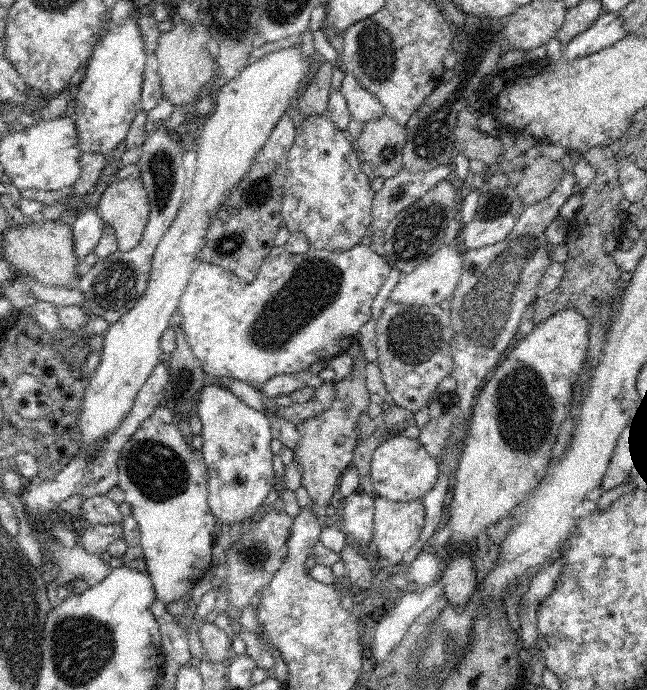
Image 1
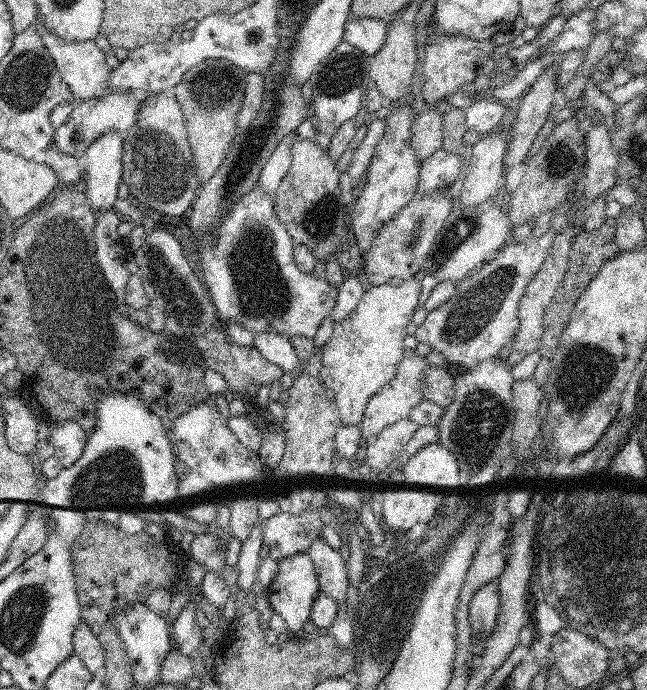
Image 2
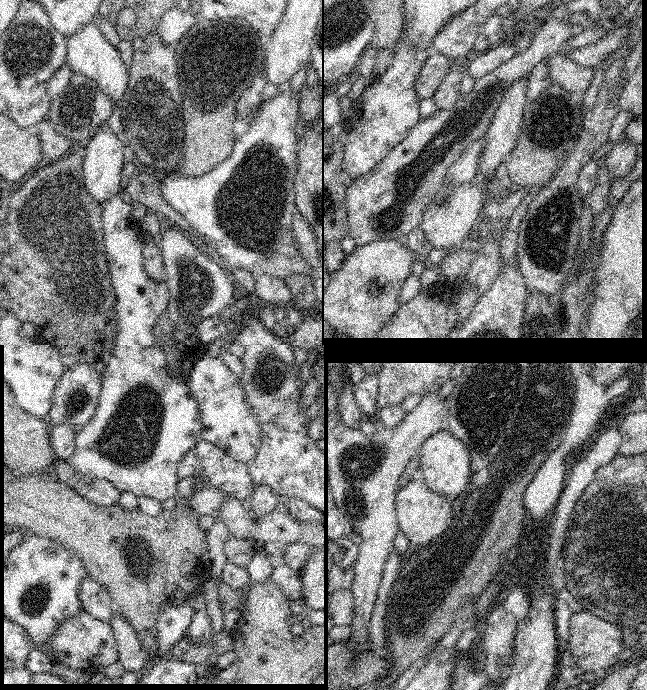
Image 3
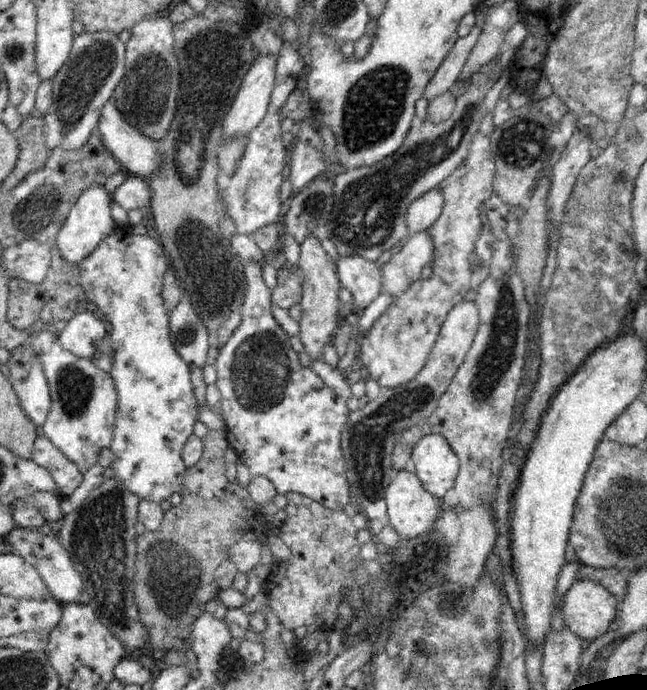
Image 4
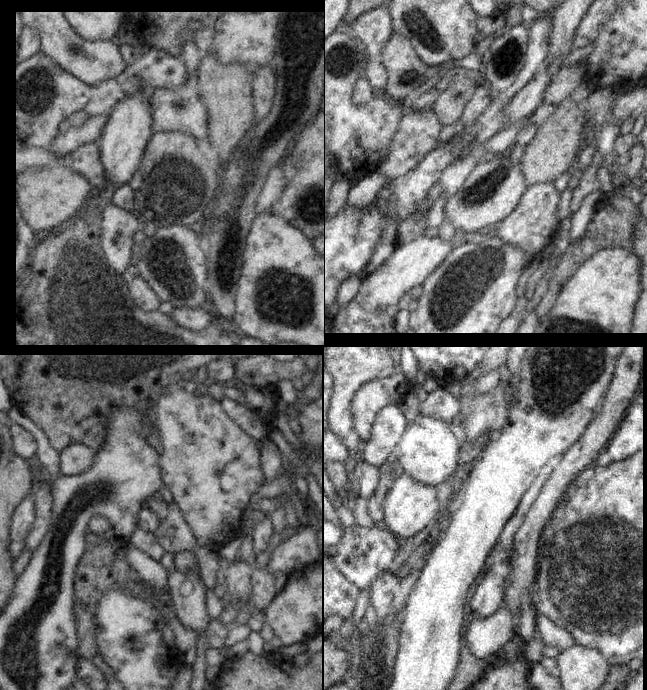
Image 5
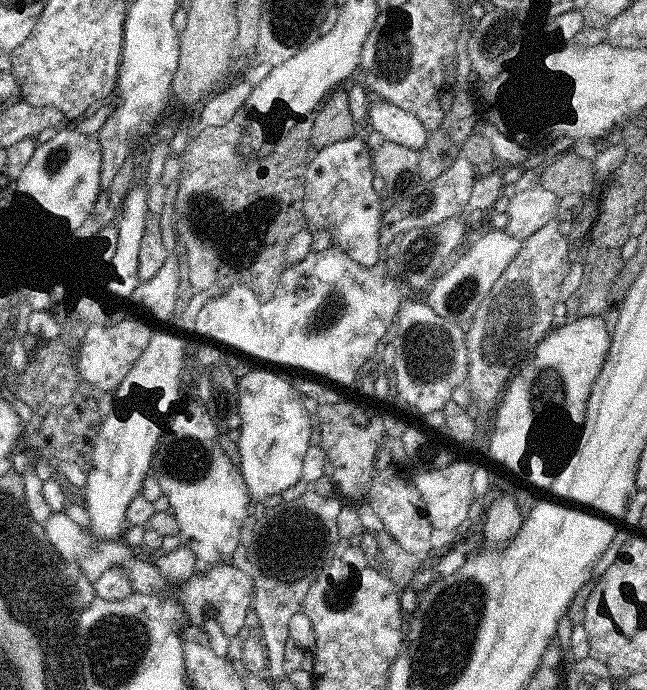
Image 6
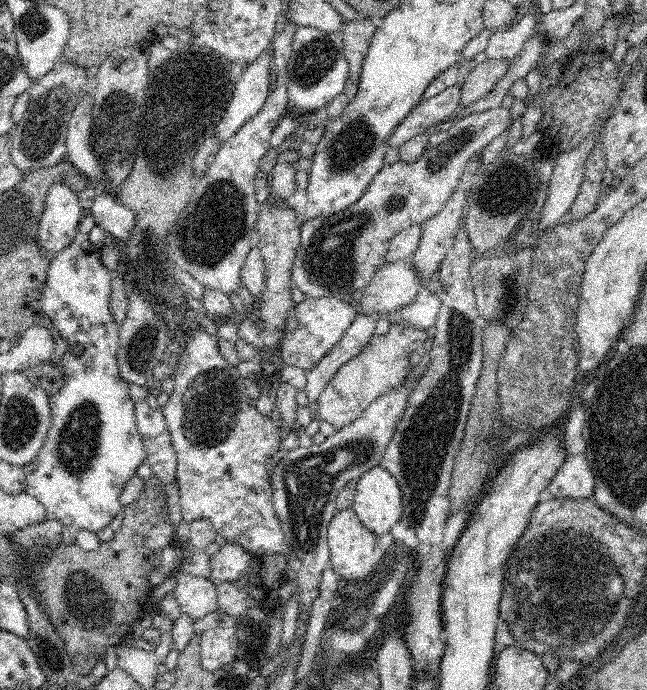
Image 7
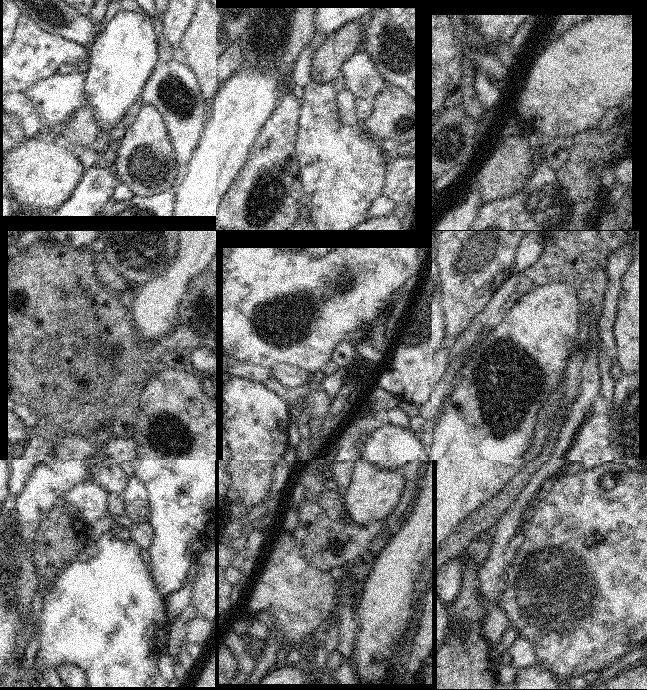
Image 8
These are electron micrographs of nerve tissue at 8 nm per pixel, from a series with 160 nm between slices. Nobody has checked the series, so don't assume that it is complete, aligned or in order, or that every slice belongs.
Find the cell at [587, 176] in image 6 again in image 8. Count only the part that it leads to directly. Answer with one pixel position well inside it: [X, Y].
[504, 174]

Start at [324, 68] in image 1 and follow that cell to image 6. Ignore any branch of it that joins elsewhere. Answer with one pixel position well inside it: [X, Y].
[334, 123]

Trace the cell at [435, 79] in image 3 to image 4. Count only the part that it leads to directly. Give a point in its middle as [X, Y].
[445, 79]

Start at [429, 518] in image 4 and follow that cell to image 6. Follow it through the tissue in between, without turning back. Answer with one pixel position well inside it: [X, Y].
[448, 492]

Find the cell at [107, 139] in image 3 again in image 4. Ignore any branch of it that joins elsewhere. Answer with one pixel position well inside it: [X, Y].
[91, 221]

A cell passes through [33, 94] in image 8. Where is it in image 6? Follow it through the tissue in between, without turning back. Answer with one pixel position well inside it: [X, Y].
[58, 188]

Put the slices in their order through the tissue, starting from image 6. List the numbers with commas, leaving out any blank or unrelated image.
6, 1, 8, 5, 2, 3, 7, 4

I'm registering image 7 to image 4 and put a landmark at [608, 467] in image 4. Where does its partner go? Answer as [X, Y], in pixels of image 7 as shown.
[547, 531]

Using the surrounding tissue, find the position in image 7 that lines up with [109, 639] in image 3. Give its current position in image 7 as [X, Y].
[37, 671]

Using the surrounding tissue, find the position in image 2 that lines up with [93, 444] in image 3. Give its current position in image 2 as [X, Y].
[77, 482]

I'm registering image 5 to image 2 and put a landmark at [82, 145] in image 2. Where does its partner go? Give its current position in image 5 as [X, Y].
[97, 150]

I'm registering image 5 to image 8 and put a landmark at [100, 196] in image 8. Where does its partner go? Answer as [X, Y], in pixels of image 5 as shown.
[125, 227]

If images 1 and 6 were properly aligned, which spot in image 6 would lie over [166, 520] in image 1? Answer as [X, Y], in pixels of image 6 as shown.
[204, 517]

